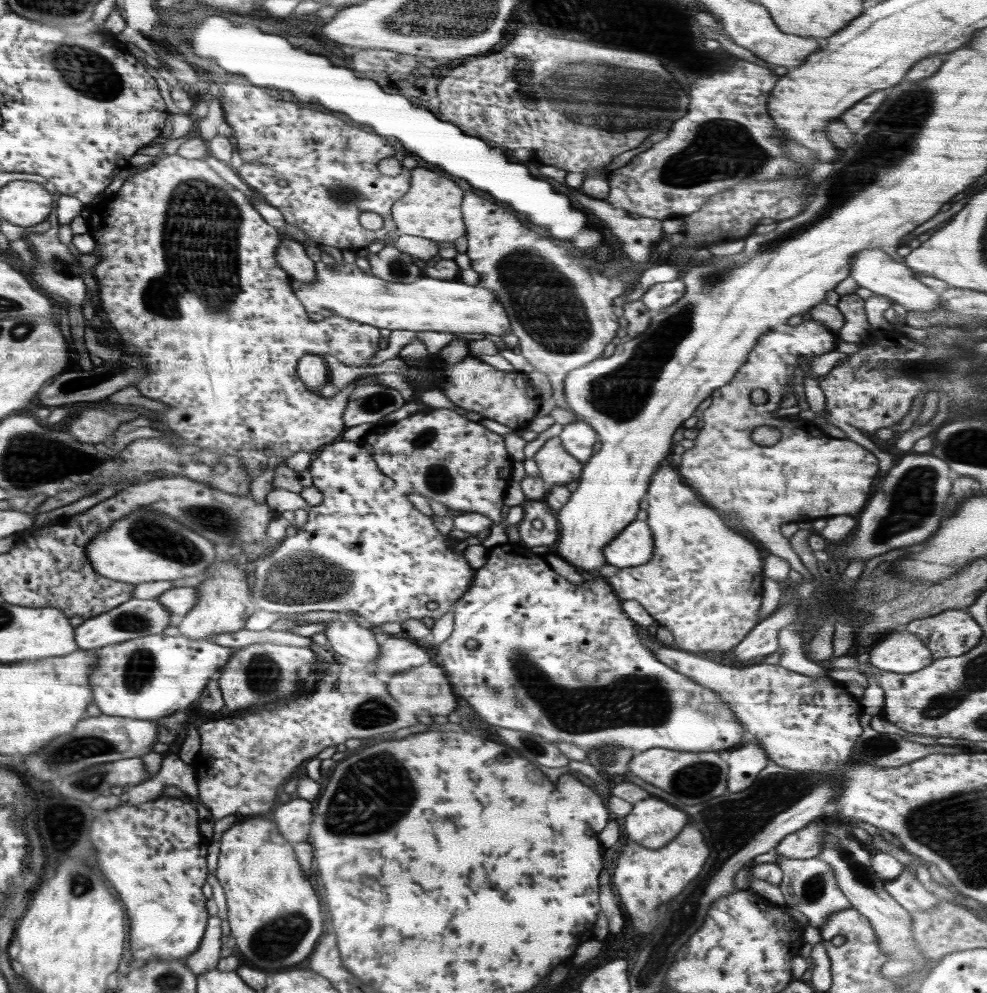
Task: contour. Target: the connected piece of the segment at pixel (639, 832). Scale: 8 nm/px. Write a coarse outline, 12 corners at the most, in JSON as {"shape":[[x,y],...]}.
{"shape":[[658,798],[623,818],[630,841],[662,848],[686,826],[683,808]]}

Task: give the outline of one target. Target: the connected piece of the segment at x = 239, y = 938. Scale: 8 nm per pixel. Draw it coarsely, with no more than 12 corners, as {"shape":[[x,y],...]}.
{"shape":[[274,821],[223,832],[215,875],[233,945],[290,968],[322,910]]}

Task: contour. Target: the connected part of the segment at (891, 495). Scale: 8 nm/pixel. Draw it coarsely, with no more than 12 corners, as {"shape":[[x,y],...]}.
{"shape":[[904,456],[858,518],[846,560],[924,542],[946,514],[944,460]]}

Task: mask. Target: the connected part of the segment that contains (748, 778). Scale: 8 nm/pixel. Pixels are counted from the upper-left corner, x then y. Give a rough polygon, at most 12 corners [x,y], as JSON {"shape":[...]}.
{"shape":[[745,740],[724,756],[727,790],[748,788],[770,761],[758,742]]}

